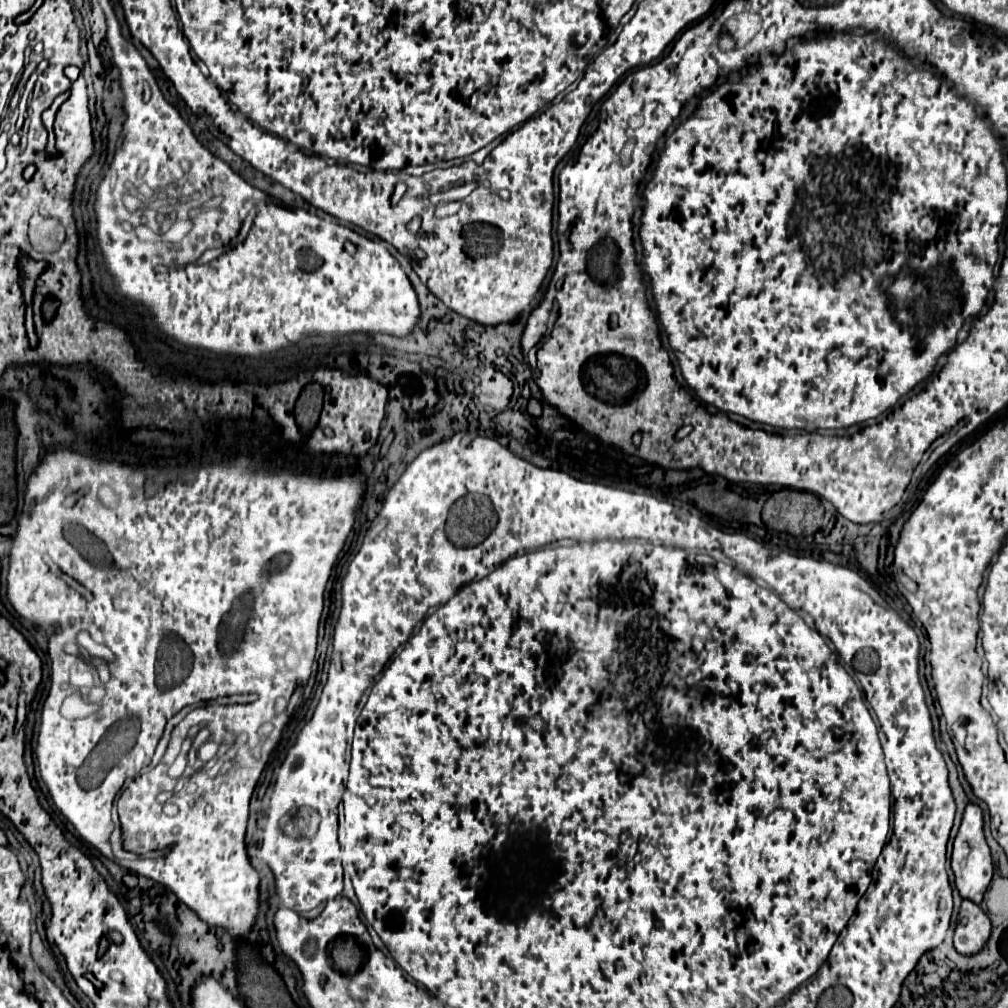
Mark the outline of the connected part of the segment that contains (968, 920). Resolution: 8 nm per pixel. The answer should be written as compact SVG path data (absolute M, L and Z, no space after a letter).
M963 900L959 910L959 924L955 930L955 950L965 956L977 954L991 936L989 916L973 902Z

